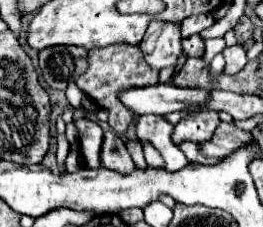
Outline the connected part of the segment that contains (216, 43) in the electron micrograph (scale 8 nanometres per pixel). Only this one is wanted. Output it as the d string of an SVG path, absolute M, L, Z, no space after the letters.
M219 37L219 39L207 39L205 41L205 55L203 55L203 59L207 61L207 63L211 63L211 59L217 55L217 53L221 53L225 49L225 41Z

